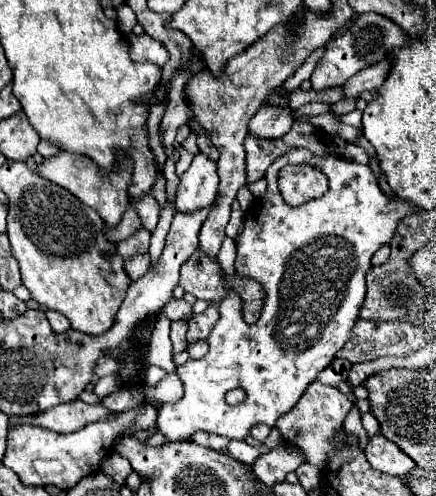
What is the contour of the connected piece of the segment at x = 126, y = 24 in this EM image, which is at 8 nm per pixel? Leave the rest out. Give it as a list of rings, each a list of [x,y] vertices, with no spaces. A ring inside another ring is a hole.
[[[120,6],[120,8],[116,8],[116,20],[118,20],[120,34],[128,36],[136,24],[136,14],[132,12],[130,6]]]

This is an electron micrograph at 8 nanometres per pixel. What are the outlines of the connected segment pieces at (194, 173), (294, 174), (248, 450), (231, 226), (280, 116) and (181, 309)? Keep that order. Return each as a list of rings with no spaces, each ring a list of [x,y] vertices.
[[[196,154],[192,166],[180,176],[180,184],[176,188],[176,210],[198,212],[216,200],[216,190],[216,162],[204,154]]]
[[[288,165],[280,170],[280,192],[290,206],[300,206],[308,200],[320,198],[326,190],[326,176],[312,166]]]
[[[231,440],[227,449],[234,459],[250,465],[258,456],[269,452],[269,449],[264,445],[251,446],[245,440]]]
[[[242,210],[232,211],[232,216],[230,216],[230,222],[228,222],[228,226],[226,226],[226,236],[230,236],[230,238],[236,238],[238,234],[240,234],[240,230],[242,230],[242,224],[244,224],[244,212]]]
[[[260,108],[248,122],[248,134],[256,134],[256,138],[282,138],[294,122],[290,112],[290,108]]]
[[[170,298],[166,306],[160,308],[160,312],[168,318],[168,320],[180,320],[184,316],[188,316],[192,312],[192,306],[186,300],[178,300],[178,298]]]

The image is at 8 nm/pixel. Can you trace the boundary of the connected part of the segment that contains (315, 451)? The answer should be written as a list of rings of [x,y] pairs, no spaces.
[[[312,382],[306,388],[306,392],[302,394],[302,398],[298,400],[298,404],[288,414],[284,414],[276,420],[274,428],[278,428],[280,436],[288,444],[294,444],[304,452],[304,458],[308,464],[322,468],[322,466],[326,466],[328,454],[334,448],[332,434],[336,436],[336,432],[342,428],[342,422],[344,422],[346,414],[350,412],[350,408],[352,408],[352,402],[338,388],[324,386],[320,382]]]

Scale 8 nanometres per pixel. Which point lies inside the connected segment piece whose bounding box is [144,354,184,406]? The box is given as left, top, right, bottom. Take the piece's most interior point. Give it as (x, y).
(169, 389)

